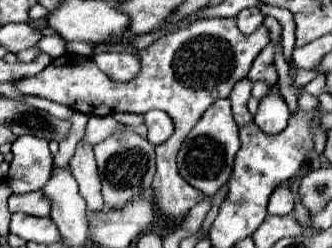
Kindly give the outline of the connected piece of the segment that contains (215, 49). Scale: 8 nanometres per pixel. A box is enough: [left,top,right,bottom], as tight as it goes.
[16,19,270,223]

